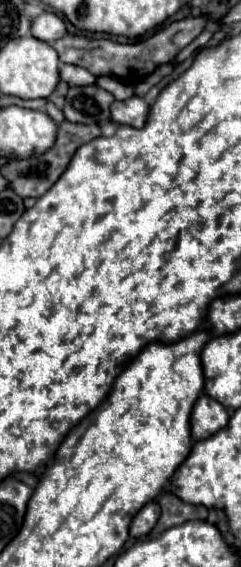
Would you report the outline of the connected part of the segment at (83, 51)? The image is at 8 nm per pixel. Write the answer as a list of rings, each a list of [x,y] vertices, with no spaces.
[[[187,17],[181,21],[173,21],[167,27],[163,27],[161,31],[157,31],[155,35],[135,41],[135,43],[115,43],[111,39],[89,41],[85,37],[77,37],[77,35],[65,35],[65,37],[53,41],[53,49],[57,51],[61,63],[83,67],[89,73],[93,73],[95,77],[109,75],[109,77],[121,79],[123,83],[137,85],[147,75],[151,75],[159,65],[171,61],[183,47],[187,47],[203,31],[205,23],[207,23],[205,17]]]

